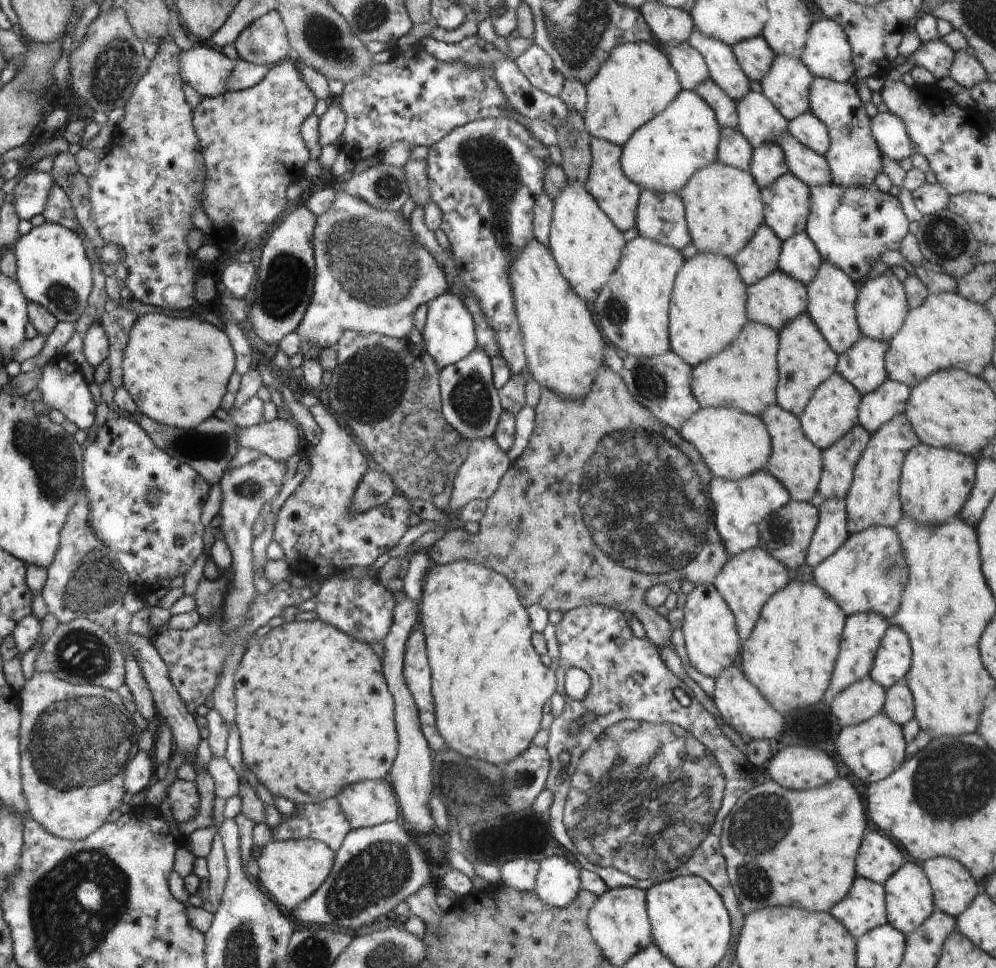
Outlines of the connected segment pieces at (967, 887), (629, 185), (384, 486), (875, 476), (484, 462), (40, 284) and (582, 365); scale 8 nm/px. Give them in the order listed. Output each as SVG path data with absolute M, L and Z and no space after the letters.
M936 857L923 862L923 869L933 890L933 903L938 910L958 917L979 893L975 878L960 862Z
M591 137L590 146L591 167L588 180L584 184L586 190L595 198L604 214L611 218L614 226L617 226L620 232L626 232L636 224L639 194L642 188L633 183L621 169L619 161L622 152L621 146L596 137Z
M378 468L369 469L356 487L351 513L359 513L386 504L398 491L388 474Z
M905 414L890 419L872 434L864 454L857 460L853 470L853 481L845 498L847 529L850 535L868 527L895 528L900 522L903 517L899 499L901 468L906 453L918 443L920 439Z
M493 437L474 439L469 443L466 460L458 469L455 481L453 482L451 499L447 510L444 512L448 514L451 510L462 508L474 499L487 501L498 488L502 476L510 468L511 463L508 455L498 446Z
M45 222L20 236L12 250L17 262L15 280L28 300L43 306L58 321L74 325L87 310L92 288L90 262L76 232L56 223Z
M532 239L513 259L509 268L513 299L517 319L523 336L523 347L527 360L526 370L529 376L544 388L559 394L564 399L583 399L594 384L598 368L602 366L604 356L604 338L592 321L586 301L582 300L563 277L549 247Z

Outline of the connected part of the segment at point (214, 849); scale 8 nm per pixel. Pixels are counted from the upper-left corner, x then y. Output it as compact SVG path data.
M216 833L212 842L210 854L207 856L207 867L209 872L209 900L214 908L221 903L223 890L227 881L228 871L225 850L220 835Z

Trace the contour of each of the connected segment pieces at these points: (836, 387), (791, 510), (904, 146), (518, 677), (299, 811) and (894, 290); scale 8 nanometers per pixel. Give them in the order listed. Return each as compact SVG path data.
M834 371L813 392L804 412L799 416L806 438L821 451L842 438L859 424L858 407L861 394L838 372Z
M790 500L788 504L769 514L759 524L759 546L767 550L788 570L797 569L805 562L807 550L819 521L819 510L810 503Z
M890 111L876 113L871 118L871 133L882 155L897 161L903 161L912 155L906 125L898 115Z
M456 561L445 565L432 565L426 573L419 605L419 627L425 634L427 657L431 668L431 691L435 704L436 726L448 749L461 754L463 757L478 759L504 766L512 759L519 757L530 745L532 738L541 729L542 714L548 709L550 697L557 692L557 676L540 661L540 655L534 650L531 636L530 617L515 588L501 574L487 569L477 563Z
M336 797L319 803L298 804L292 814L283 815L280 824L271 829L274 841L314 839L325 842L333 851L343 844L351 826Z
M894 275L880 276L868 280L857 291L855 311L861 334L877 341L889 342L904 324L904 319L910 309L903 284Z

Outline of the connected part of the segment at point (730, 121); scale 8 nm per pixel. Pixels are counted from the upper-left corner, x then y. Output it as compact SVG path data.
M710 77L695 90L715 112L719 125L724 129L738 129L735 103Z

